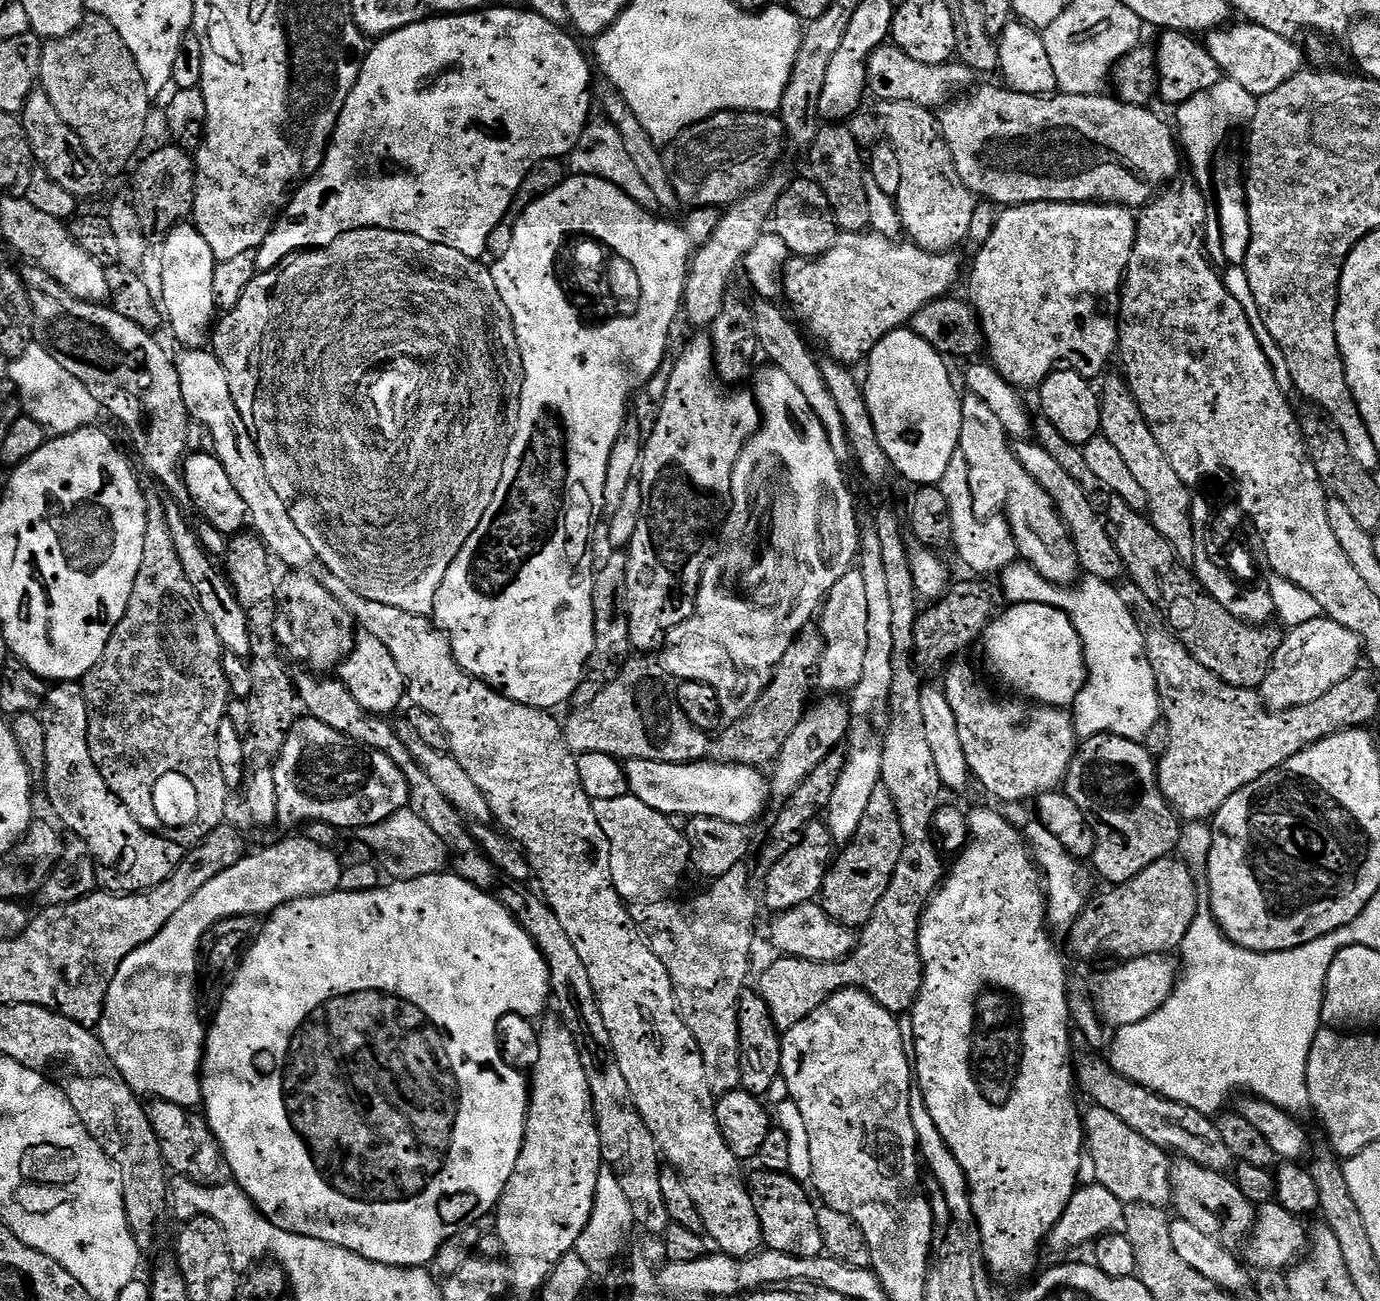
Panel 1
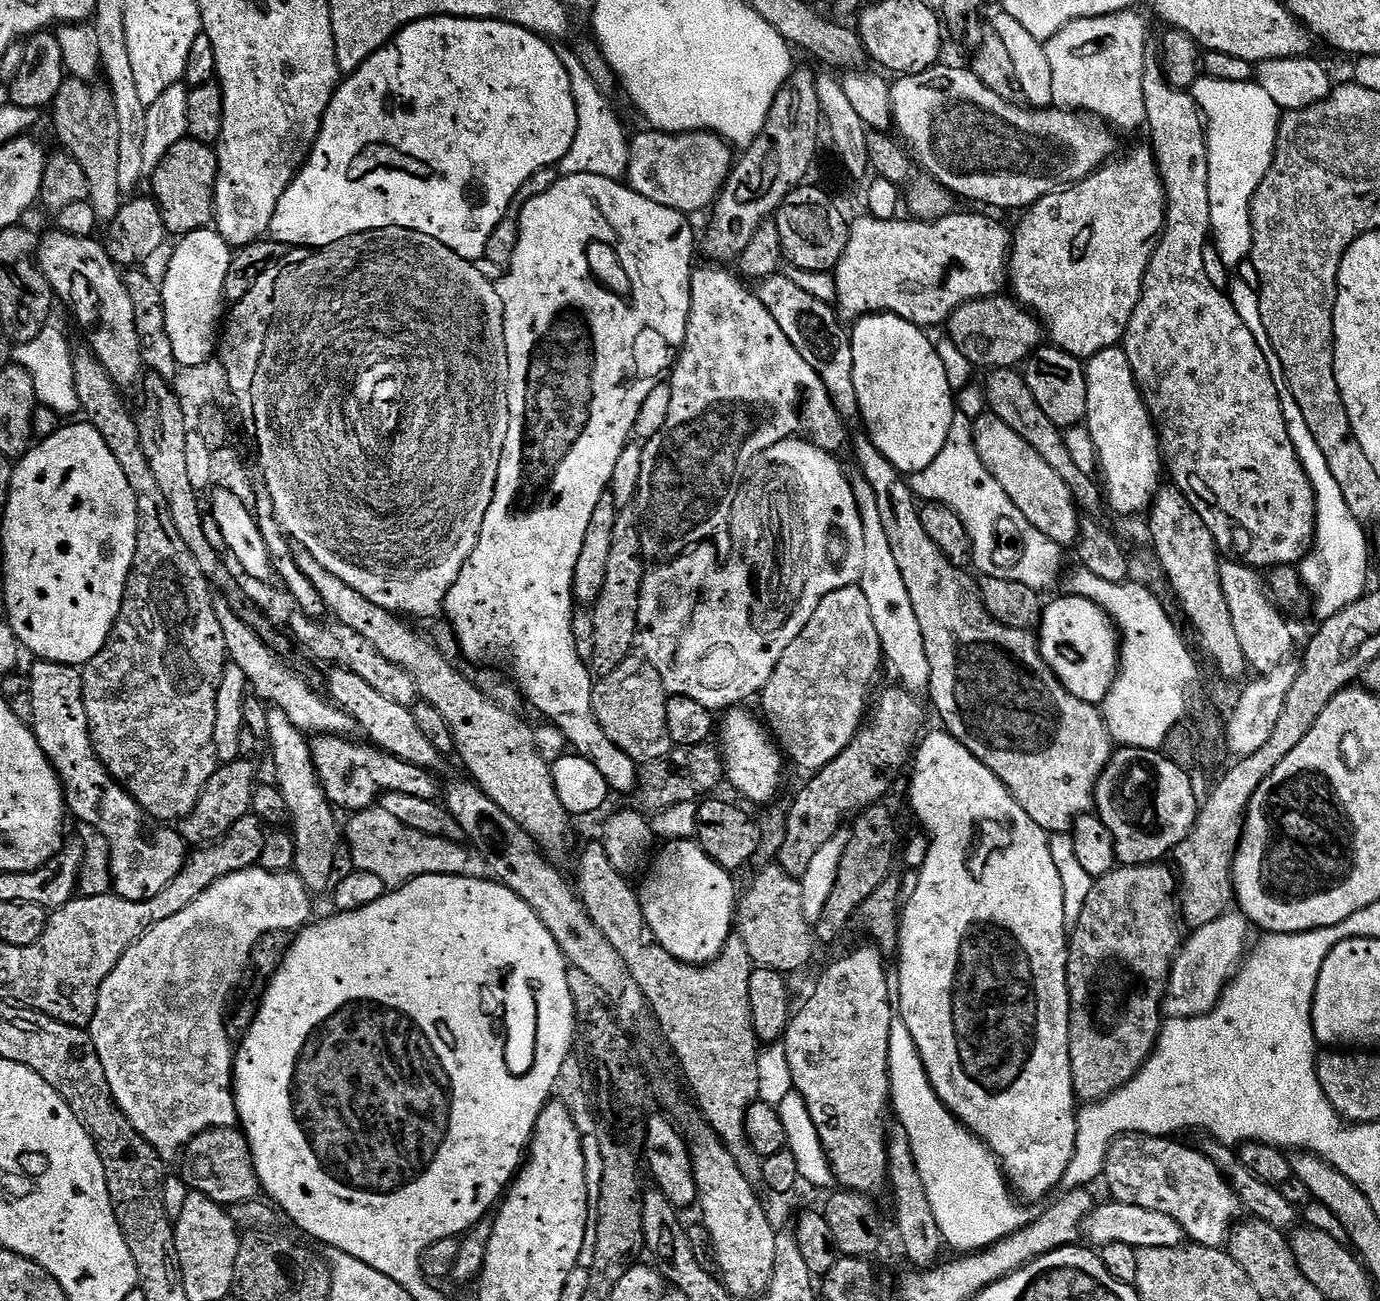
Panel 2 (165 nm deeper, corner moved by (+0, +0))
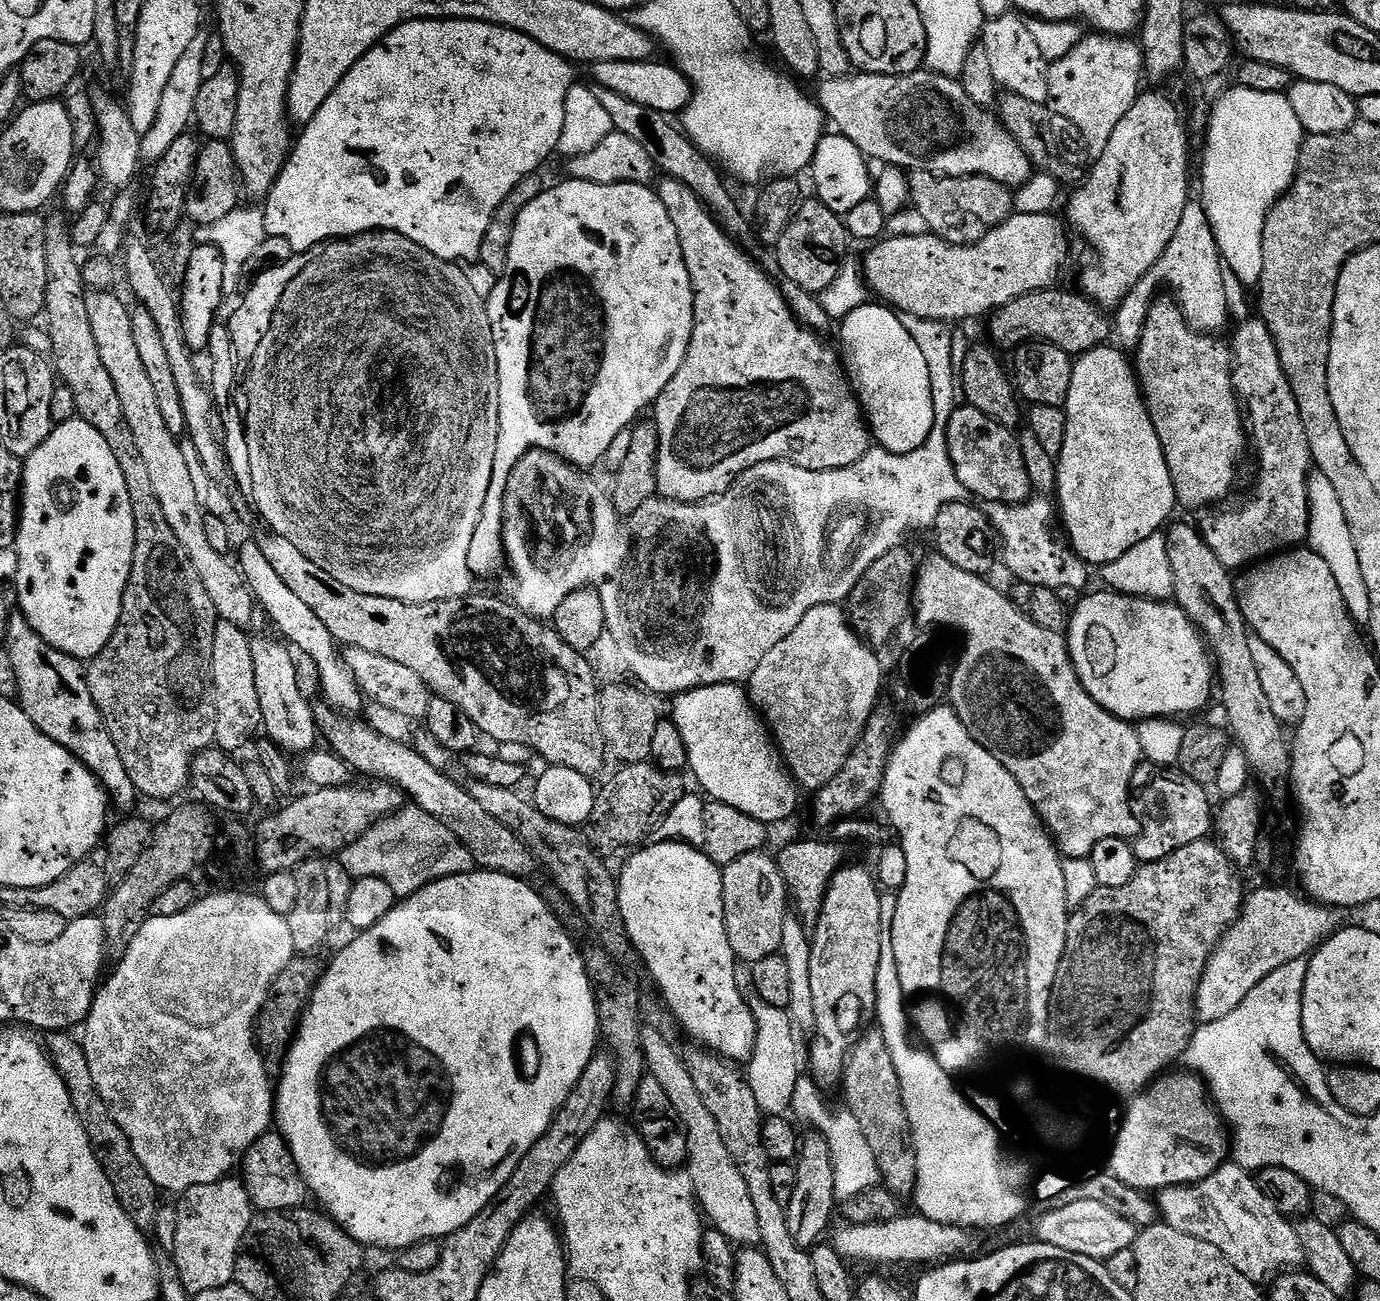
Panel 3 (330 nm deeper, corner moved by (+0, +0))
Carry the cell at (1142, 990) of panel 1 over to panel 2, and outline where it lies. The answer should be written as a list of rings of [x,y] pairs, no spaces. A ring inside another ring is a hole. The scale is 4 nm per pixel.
[[[1230,910],[1222,918],[1214,918],[1214,922],[1206,922],[1206,926],[1195,929],[1192,937],[1185,939],[1180,945],[1180,953],[1168,975],[1168,987],[1164,989],[1162,1012],[1169,1020],[1205,1016],[1219,1002],[1224,989],[1228,987],[1232,977],[1240,970],[1249,951],[1248,939],[1254,933],[1253,925],[1238,910]]]

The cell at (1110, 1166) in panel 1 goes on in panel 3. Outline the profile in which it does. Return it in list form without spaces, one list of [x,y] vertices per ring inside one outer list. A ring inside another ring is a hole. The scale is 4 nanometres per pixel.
[[[1226,1162],[1218,1170],[1214,1170],[1210,1178],[1202,1178],[1202,1182],[1197,1184],[1164,1188],[1158,1193],[1158,1212],[1163,1223],[1174,1226],[1174,1230],[1182,1230],[1182,1234],[1190,1234],[1194,1238],[1202,1238],[1202,1242],[1210,1242],[1210,1246],[1218,1246],[1218,1250],[1222,1250],[1222,1254],[1226,1254],[1226,1258],[1230,1258],[1230,1262],[1251,1280],[1264,1282],[1264,1279],[1267,1281],[1285,1270],[1295,1269],[1305,1263],[1306,1253],[1293,1221],[1282,1215],[1274,1202],[1270,1202],[1270,1198],[1266,1198],[1266,1194],[1258,1190],[1253,1173],[1240,1168],[1235,1162]]]

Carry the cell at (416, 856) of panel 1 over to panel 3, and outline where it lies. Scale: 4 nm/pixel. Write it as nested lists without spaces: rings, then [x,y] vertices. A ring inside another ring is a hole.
[[[405,806],[380,820],[362,838],[339,853],[339,862],[357,880],[380,878],[390,886],[397,898],[413,896],[430,882],[466,874],[476,868],[474,858],[438,818],[426,814],[426,810]]]

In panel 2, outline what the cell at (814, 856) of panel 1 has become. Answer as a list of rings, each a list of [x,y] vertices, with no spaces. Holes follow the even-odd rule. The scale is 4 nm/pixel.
[[[901,686],[886,689],[880,701],[877,704],[875,701],[870,719],[857,732],[850,746],[821,772],[813,772],[807,777],[804,789],[793,798],[792,808],[787,811],[786,842],[782,842],[778,857],[780,868],[786,870],[786,874],[797,878],[804,876],[814,854],[818,854],[834,834],[871,804],[879,804],[885,799],[883,796],[891,790],[900,771],[909,767],[914,749],[925,731],[924,708],[919,702]]]

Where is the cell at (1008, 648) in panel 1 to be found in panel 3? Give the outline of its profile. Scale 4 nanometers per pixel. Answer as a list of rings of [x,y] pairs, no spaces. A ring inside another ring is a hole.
[[[1103,591],[1096,592],[1093,596],[1082,597],[1077,602],[1076,608],[1074,604],[1068,617],[1068,630],[1066,633],[1068,649],[1072,655],[1072,664],[1076,667],[1076,673],[1086,690],[1086,694],[1090,694],[1090,698],[1094,698],[1094,702],[1098,702],[1098,706],[1102,706],[1110,714],[1114,714],[1120,720],[1129,722],[1143,722],[1157,718],[1184,718],[1180,716],[1188,716],[1191,712],[1202,711],[1207,706],[1208,699],[1211,696],[1213,699],[1214,696],[1214,657],[1203,633],[1196,628],[1196,623],[1175,602],[1143,600],[1137,596],[1124,596],[1121,592]]]

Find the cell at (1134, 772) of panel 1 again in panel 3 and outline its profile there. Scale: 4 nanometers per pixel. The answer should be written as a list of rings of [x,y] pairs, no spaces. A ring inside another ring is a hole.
[[[1141,763],[1132,779],[1132,809],[1140,827],[1134,847],[1140,864],[1166,858],[1174,850],[1182,850],[1182,846],[1190,846],[1190,842],[1198,842],[1211,833],[1212,804],[1208,792],[1205,785],[1175,767]]]

